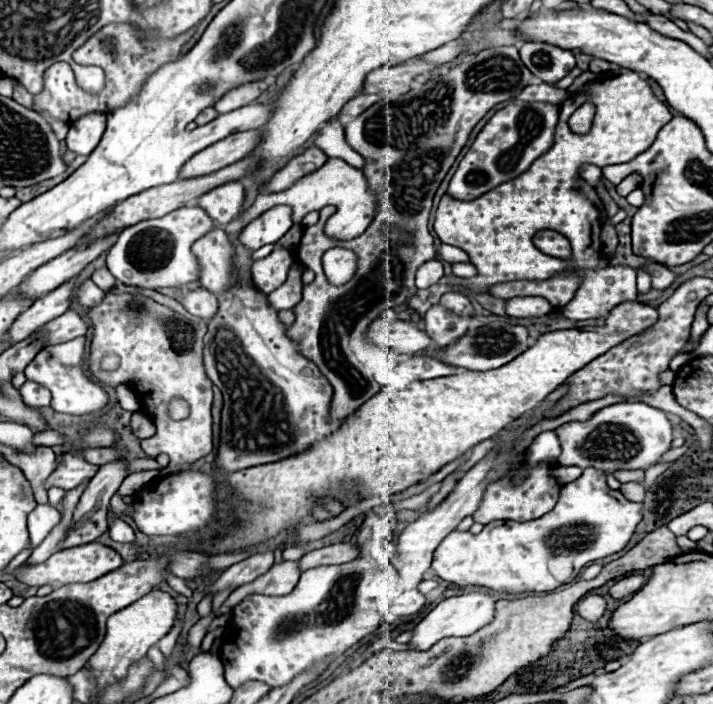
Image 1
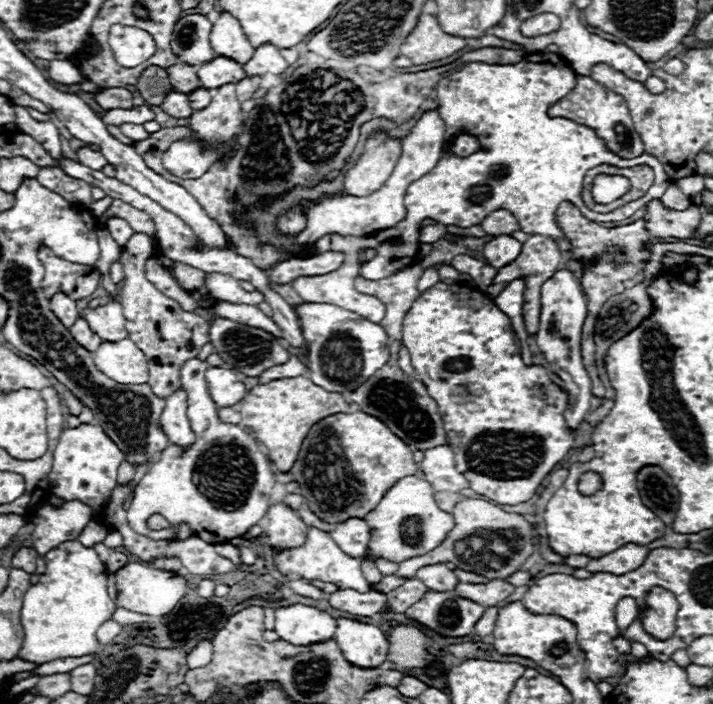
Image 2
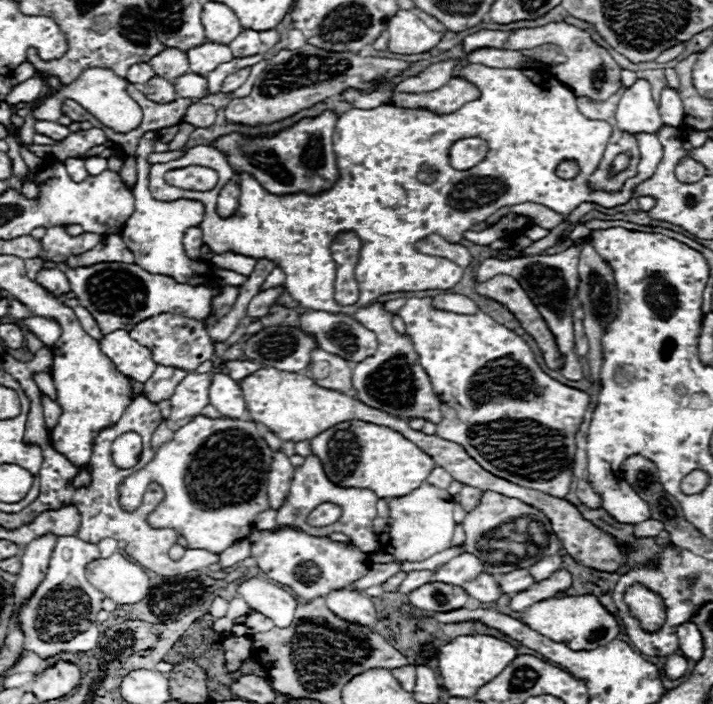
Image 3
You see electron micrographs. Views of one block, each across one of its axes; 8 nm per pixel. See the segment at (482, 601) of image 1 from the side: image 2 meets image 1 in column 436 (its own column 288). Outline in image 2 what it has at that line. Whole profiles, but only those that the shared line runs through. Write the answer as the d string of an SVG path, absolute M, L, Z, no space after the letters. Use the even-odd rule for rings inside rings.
M290 604L276 608L276 634L292 644L316 644L318 640L334 638L334 618L318 608Z

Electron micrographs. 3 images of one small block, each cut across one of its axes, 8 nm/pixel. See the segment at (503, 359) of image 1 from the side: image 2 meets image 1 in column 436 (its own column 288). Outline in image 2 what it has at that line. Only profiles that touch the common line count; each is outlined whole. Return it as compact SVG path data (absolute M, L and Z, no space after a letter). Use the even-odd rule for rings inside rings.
M218 318L210 326L210 342L214 344L214 350L222 356L226 364L230 364L236 372L242 372L246 376L260 376L266 368L284 364L290 358L290 352L280 344L280 340L260 328L244 326L226 318Z

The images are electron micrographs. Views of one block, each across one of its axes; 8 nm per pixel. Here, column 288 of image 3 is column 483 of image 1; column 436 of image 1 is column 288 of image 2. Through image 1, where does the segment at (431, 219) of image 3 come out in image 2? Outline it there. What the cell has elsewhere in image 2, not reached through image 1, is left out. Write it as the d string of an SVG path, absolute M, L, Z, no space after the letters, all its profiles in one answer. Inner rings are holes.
M290 208L288 212L278 216L276 228L280 234L298 234L306 228L306 216L298 208Z

